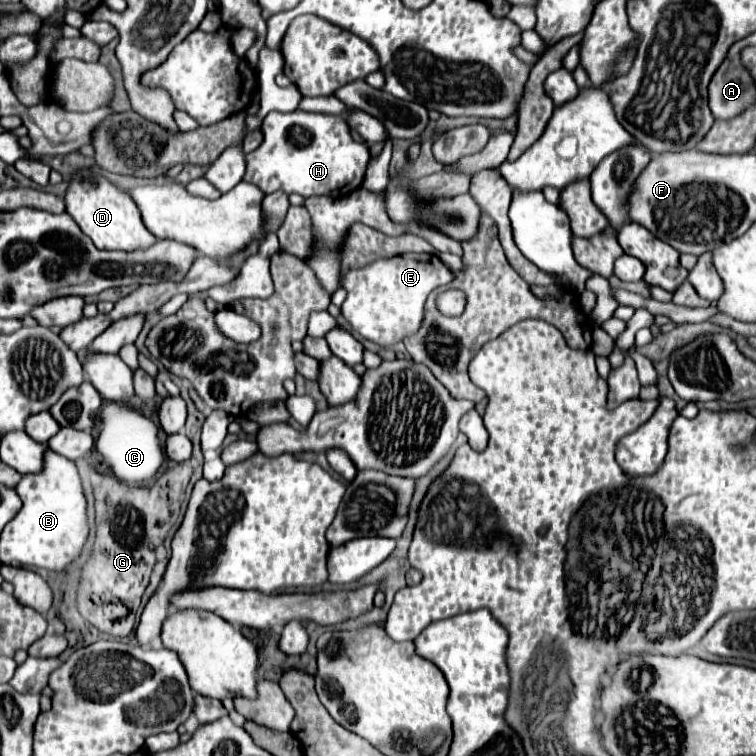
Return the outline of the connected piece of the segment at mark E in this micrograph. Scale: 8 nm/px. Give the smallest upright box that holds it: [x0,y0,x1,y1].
[340,252,454,348]

